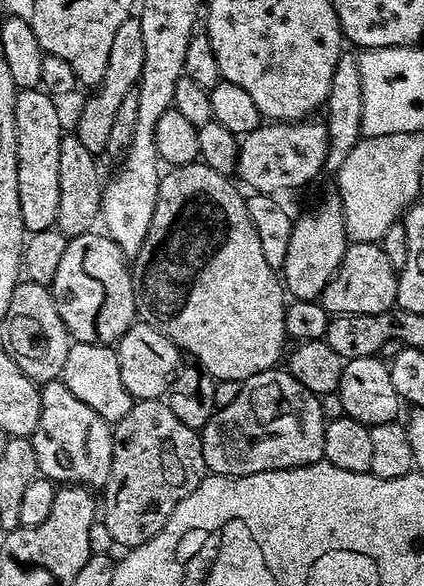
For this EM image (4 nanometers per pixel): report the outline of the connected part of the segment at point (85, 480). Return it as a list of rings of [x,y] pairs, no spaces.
[[[62,380],[40,386],[38,428],[32,433],[37,471],[57,484],[102,488],[110,476],[113,427],[90,404],[82,404]]]

